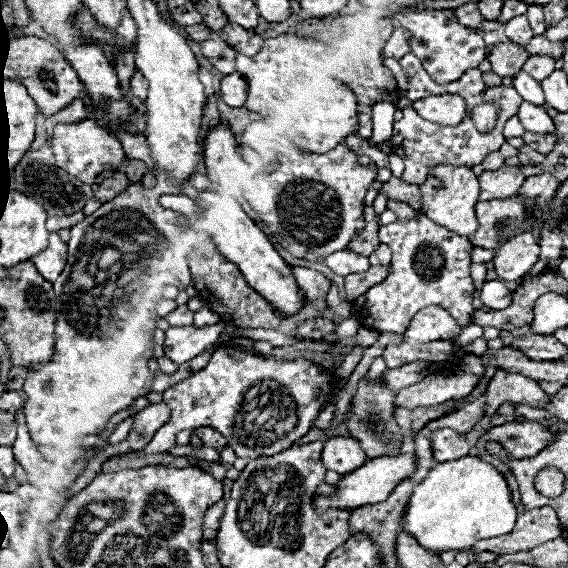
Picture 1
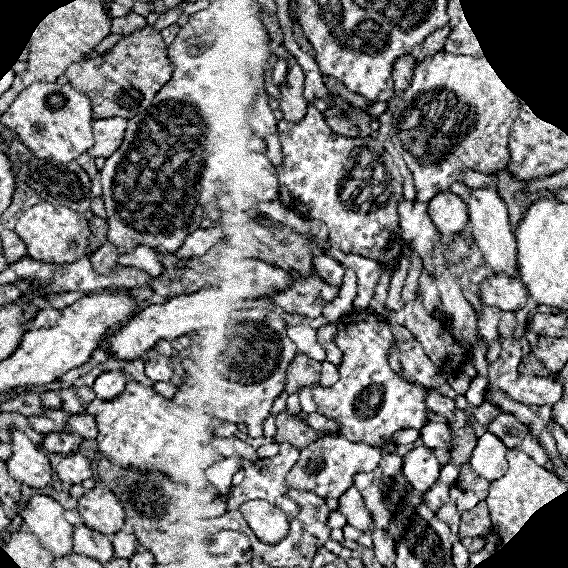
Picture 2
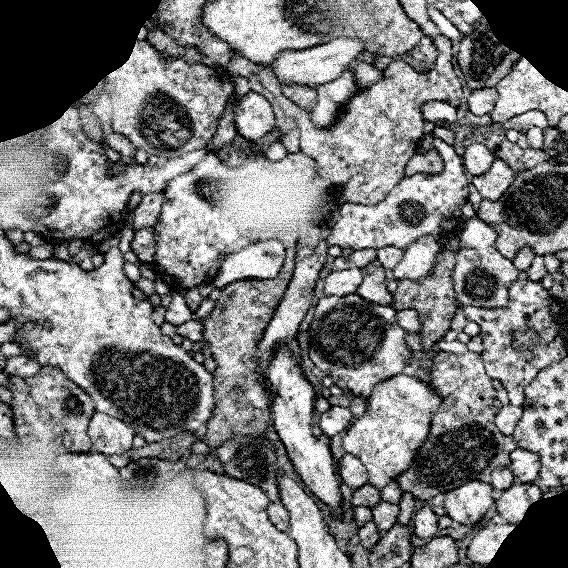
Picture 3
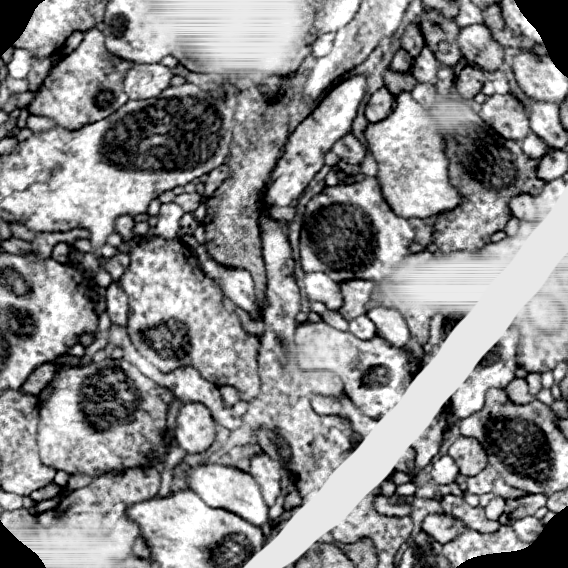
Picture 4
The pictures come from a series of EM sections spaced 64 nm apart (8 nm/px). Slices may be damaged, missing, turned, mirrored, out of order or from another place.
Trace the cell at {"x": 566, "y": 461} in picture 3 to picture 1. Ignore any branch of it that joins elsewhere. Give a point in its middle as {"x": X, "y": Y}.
{"x": 446, "y": 49}

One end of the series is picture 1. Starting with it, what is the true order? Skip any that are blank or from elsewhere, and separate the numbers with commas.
1, 2, 4, 3

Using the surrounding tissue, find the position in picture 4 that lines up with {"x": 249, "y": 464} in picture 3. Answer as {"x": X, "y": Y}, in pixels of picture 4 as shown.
{"x": 284, "y": 87}

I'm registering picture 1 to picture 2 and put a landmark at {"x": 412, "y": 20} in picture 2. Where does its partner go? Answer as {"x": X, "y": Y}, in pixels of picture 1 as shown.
{"x": 180, "y": 558}

